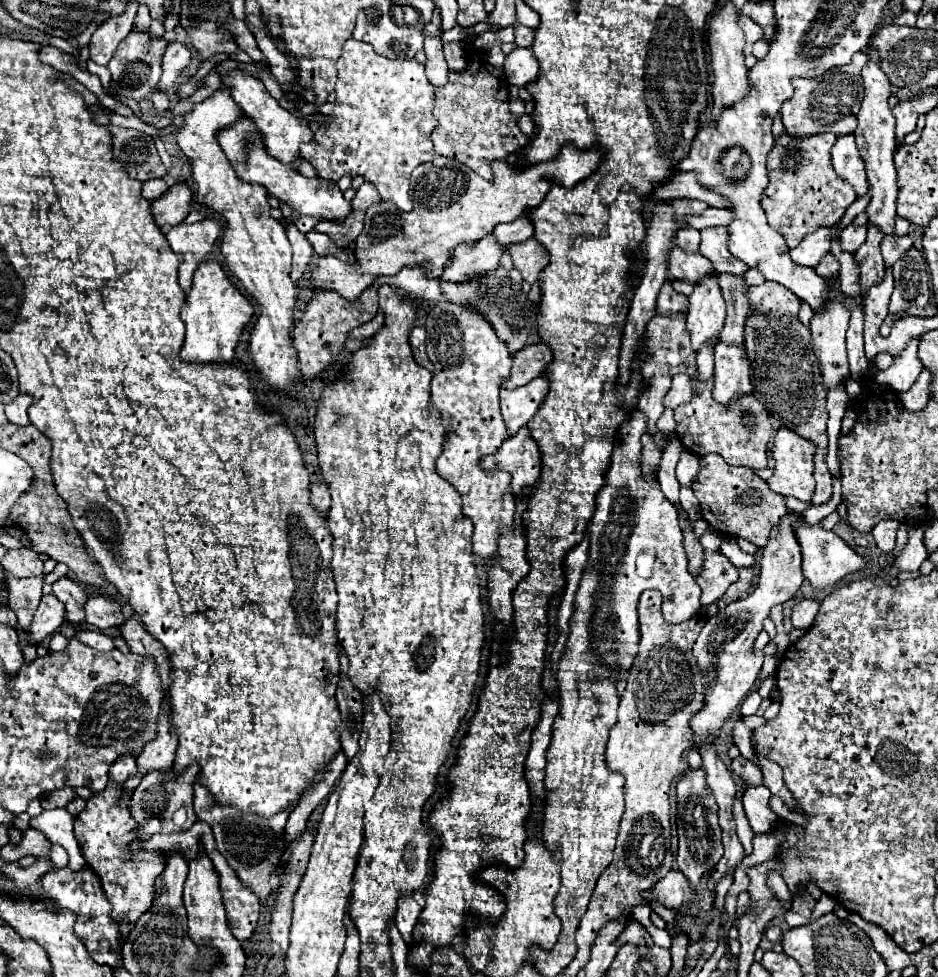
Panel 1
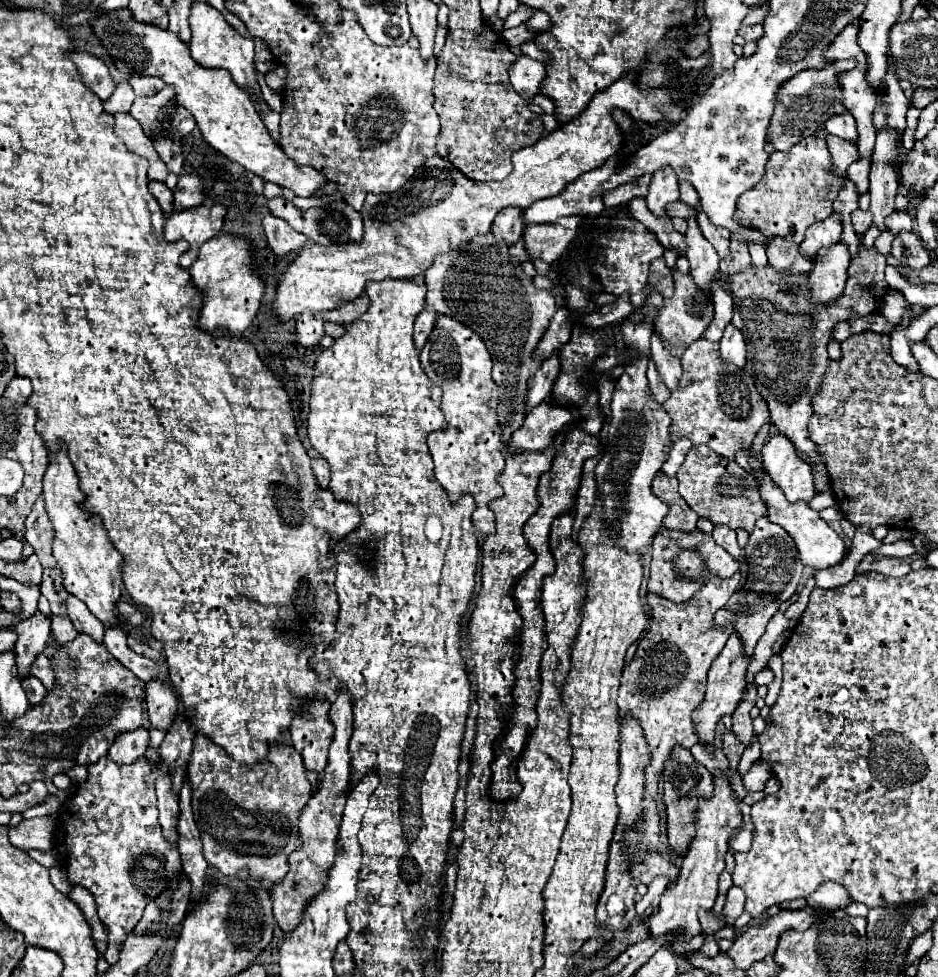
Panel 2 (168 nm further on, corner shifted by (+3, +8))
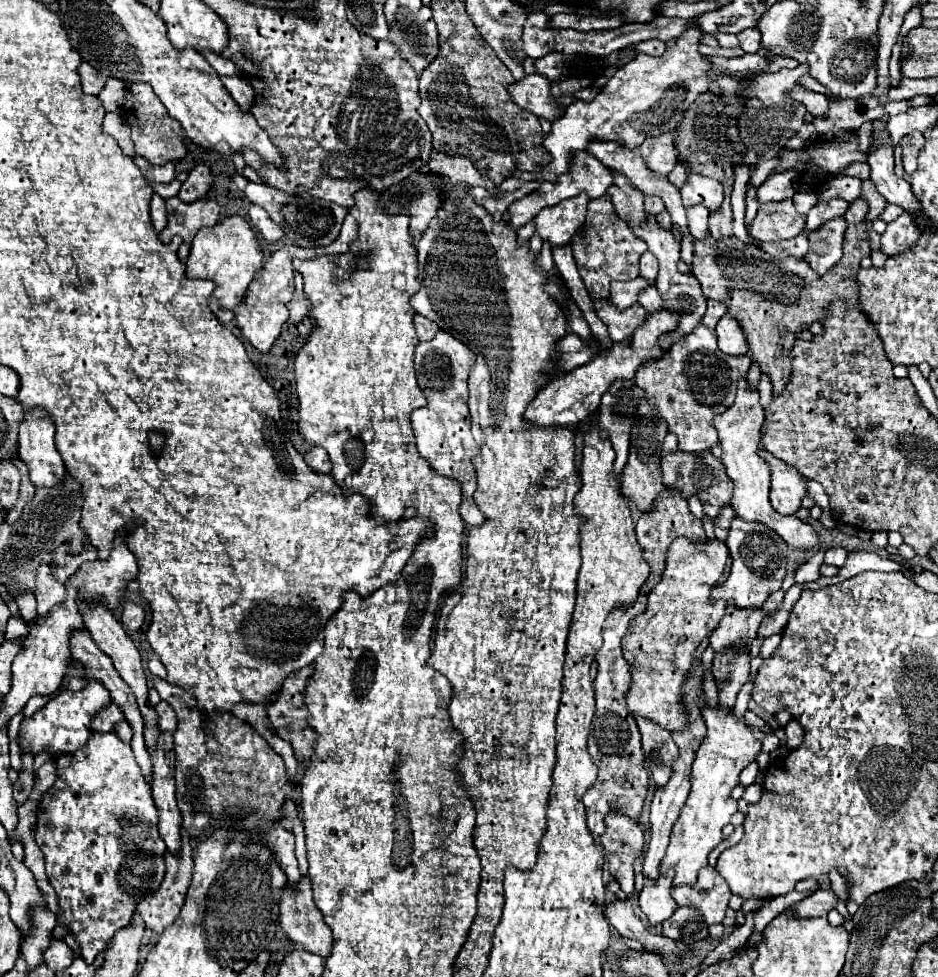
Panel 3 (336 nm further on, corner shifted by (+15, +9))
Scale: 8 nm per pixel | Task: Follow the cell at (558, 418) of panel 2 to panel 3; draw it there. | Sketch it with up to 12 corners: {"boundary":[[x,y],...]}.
{"boundary":[[649,313],[631,343],[551,379],[525,423],[573,431],[597,411],[609,383],[659,359],[657,337],[675,313]]}

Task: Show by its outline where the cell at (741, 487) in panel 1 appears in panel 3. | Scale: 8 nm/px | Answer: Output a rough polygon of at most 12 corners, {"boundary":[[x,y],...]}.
{"boundary":[[711,451],[667,453],[663,483],[697,495],[713,521],[731,505],[733,483]]}

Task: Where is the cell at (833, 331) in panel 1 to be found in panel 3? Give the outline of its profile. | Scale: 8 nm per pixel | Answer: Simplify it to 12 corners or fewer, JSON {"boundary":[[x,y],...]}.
{"boundary":[[837,217],[809,235],[805,261],[817,275],[841,259],[847,223]]}

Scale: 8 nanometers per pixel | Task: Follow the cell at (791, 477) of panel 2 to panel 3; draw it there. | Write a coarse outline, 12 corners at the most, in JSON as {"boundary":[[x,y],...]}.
{"boundary":[[765,449],[771,505],[795,515],[807,493],[801,473]]}

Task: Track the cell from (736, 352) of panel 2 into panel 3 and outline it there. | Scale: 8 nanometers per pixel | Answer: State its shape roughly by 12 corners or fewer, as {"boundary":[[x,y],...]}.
{"boundary":[[723,315],[715,327],[717,347],[745,355],[745,335],[735,319]]}

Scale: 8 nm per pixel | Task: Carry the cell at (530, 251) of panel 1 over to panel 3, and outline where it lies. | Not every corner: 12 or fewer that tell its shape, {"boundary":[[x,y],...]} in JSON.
{"boundary":[[585,195],[535,215],[535,231],[551,247],[567,245],[587,215]]}

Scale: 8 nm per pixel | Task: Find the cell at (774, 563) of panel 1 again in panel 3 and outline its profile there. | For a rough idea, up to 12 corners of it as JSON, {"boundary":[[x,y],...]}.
{"boundary":[[733,517],[729,579],[711,591],[737,609],[781,589],[785,541]]}

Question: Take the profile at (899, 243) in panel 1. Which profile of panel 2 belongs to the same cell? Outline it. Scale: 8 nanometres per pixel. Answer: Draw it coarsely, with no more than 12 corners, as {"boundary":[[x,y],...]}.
{"boundary":[[893,212],[885,220],[887,230],[911,230],[913,218],[907,212]]}

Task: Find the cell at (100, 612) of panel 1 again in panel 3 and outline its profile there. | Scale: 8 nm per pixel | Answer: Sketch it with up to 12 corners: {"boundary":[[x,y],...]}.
{"boundary":[[127,601],[121,621],[127,629],[137,631],[145,621],[145,611]]}

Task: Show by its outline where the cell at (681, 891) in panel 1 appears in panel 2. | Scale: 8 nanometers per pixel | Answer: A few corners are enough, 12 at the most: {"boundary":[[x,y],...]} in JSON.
{"boundary":[[661,854],[645,858],[631,874],[649,884],[655,876],[677,880],[677,866]]}

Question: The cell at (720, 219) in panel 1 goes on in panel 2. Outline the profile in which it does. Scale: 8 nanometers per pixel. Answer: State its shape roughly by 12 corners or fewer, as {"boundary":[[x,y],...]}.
{"boundary":[[681,200],[669,204],[665,212],[671,218],[689,218],[695,208]]}

